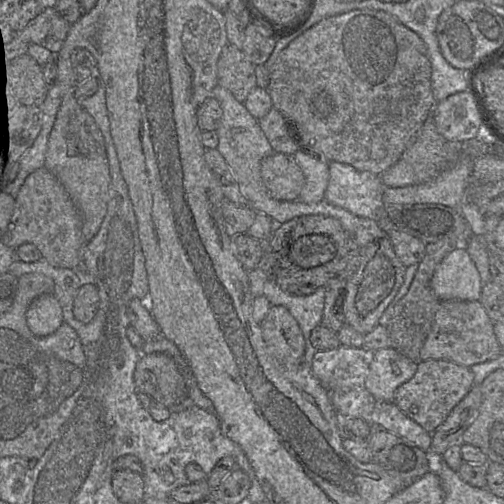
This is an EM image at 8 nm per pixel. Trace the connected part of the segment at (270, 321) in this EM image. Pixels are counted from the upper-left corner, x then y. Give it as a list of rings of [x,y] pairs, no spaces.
[[[284,306],[270,307],[260,324],[262,337],[270,352],[285,366],[298,366],[305,354],[301,329]]]

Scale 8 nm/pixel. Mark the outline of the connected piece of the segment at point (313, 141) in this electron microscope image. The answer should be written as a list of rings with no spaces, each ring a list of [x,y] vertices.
[[[356,9],[330,16],[311,26],[282,50],[274,65],[270,68],[267,91],[273,107],[291,121],[294,135],[301,139],[301,149],[317,153],[327,162],[340,162],[354,167],[360,172],[381,175],[398,162],[402,154],[413,143],[425,120],[432,114],[436,101],[431,88],[431,62],[425,42],[417,33],[404,26],[398,19],[385,11]]]

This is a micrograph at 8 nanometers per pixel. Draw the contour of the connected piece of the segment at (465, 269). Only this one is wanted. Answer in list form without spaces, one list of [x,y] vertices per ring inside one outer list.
[[[465,248],[452,249],[437,266],[430,287],[440,301],[479,301],[483,283]]]

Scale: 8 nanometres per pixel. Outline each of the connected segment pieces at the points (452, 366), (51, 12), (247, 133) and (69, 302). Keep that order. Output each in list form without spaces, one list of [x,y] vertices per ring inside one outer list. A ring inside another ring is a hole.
[[[447,360],[418,361],[414,376],[396,389],[393,403],[406,416],[432,434],[471,390],[473,377],[469,367]]]
[[[48,8],[17,33],[16,41],[23,40],[29,44],[38,44],[57,55],[68,35],[71,24],[56,10]]]
[[[216,85],[212,91],[212,96],[219,101],[222,109],[222,117],[216,130],[218,135],[217,149],[233,172],[242,195],[248,201],[248,205],[258,213],[269,216],[275,224],[285,223],[294,218],[307,215],[332,217],[337,219],[341,223],[343,229],[353,237],[358,227],[359,217],[343,208],[331,205],[325,200],[308,204],[299,199],[294,201],[274,199],[269,194],[261,175],[262,160],[273,154],[274,150],[263,133],[258,120],[249,113],[243,103],[237,101],[232,93],[224,87]]]
[[[42,257],[32,263],[23,262],[16,258],[8,273],[17,278],[27,273],[40,273],[50,277],[54,281],[53,295],[62,307],[64,322],[69,326],[73,325],[71,321],[76,319],[73,315],[73,302],[79,289],[84,284],[93,284],[92,276],[86,271],[55,267]]]

